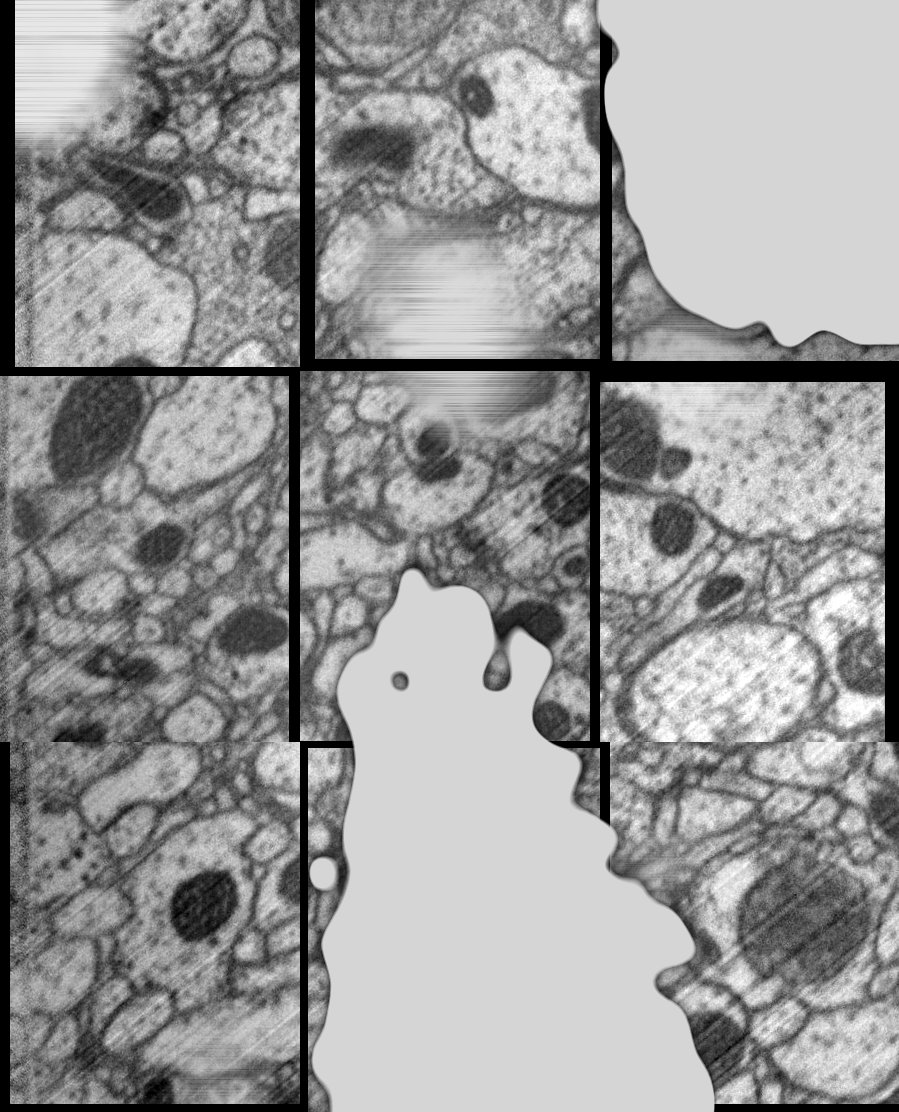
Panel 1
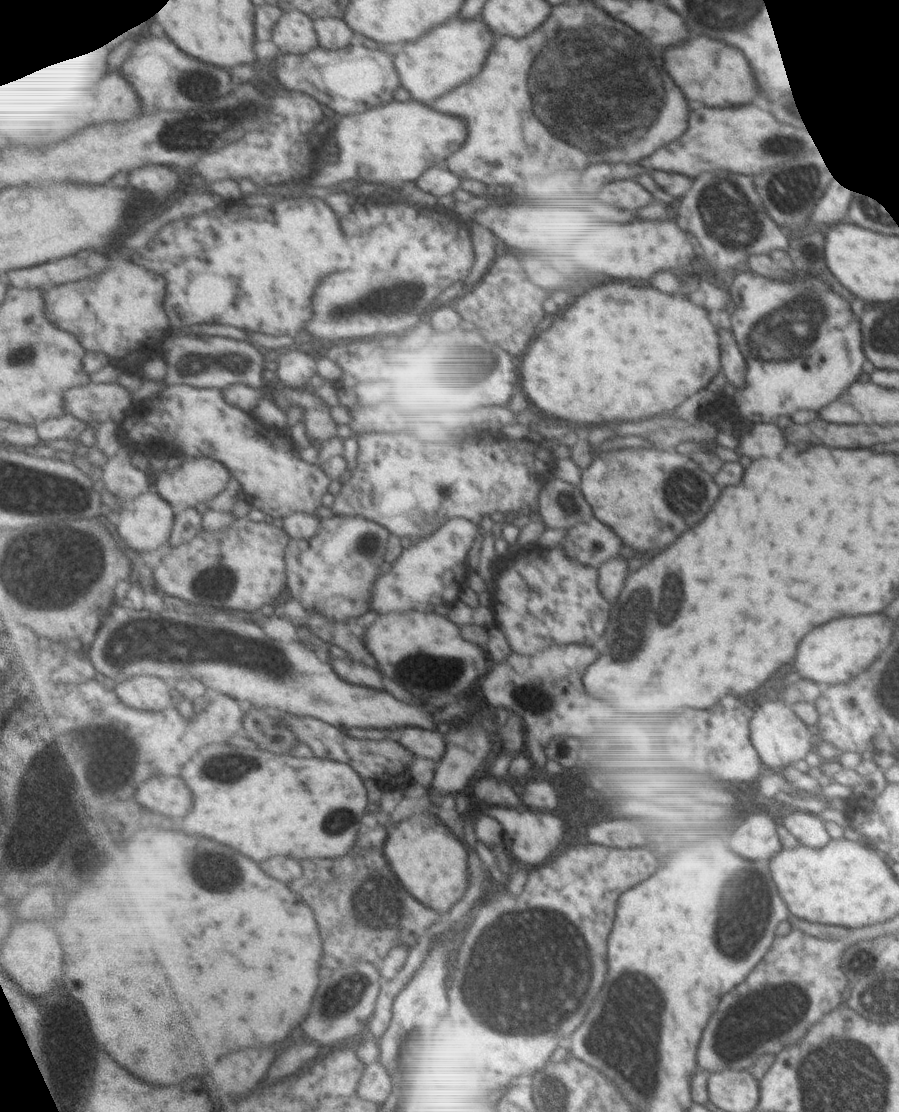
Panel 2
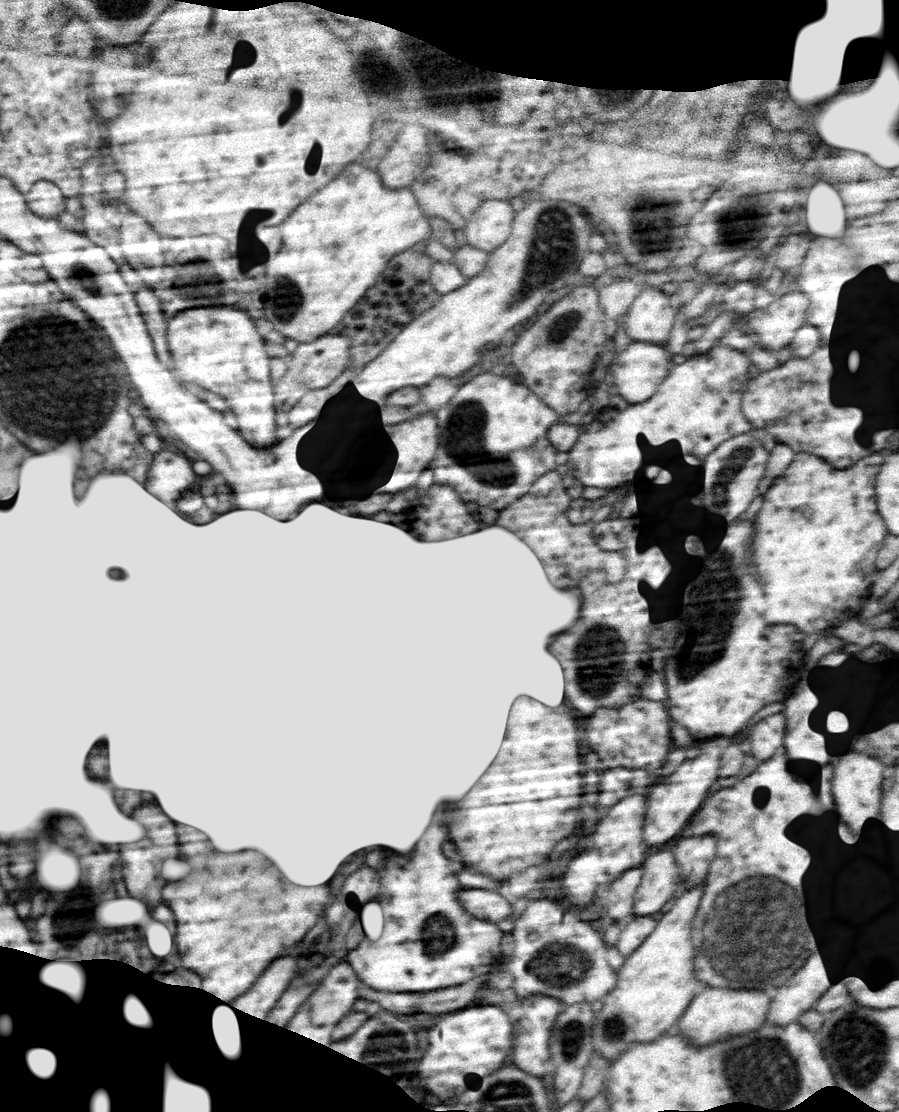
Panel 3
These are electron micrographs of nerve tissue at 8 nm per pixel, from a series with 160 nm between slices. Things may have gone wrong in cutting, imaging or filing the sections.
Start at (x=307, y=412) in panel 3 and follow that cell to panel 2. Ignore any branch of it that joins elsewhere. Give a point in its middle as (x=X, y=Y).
(x=430, y=744)

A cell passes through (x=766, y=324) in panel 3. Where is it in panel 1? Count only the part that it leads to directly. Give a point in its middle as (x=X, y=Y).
(x=263, y=845)

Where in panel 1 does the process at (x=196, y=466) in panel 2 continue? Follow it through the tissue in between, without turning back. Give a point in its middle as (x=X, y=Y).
(x=295, y=757)

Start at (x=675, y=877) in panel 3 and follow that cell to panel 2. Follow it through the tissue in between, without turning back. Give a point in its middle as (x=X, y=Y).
(x=628, y=196)

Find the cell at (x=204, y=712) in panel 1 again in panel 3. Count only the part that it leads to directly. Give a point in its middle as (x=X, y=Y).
(x=649, y=319)

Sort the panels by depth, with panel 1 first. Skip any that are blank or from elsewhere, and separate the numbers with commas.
1, 2, 3

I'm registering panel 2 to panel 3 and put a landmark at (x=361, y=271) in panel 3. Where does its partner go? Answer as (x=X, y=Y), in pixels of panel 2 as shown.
(x=262, y=788)

